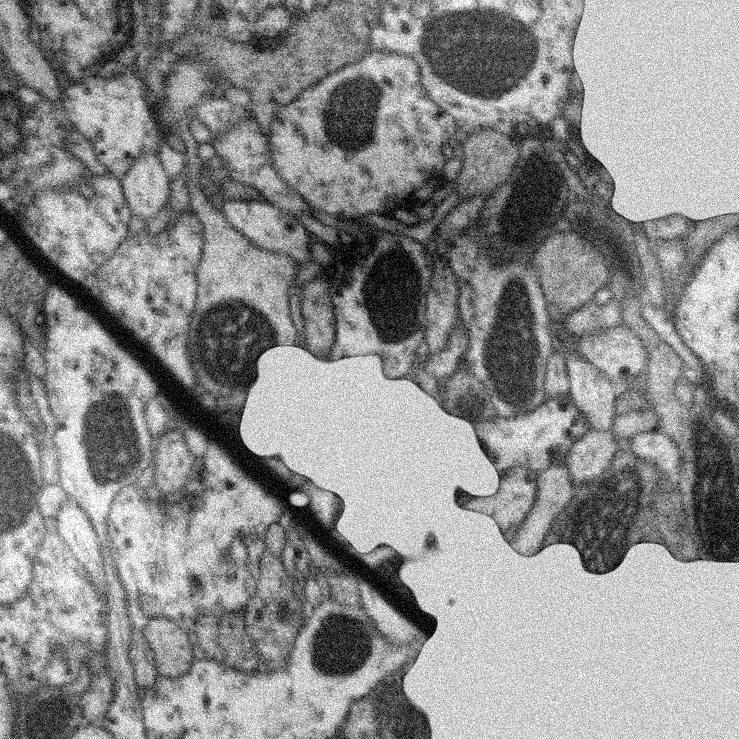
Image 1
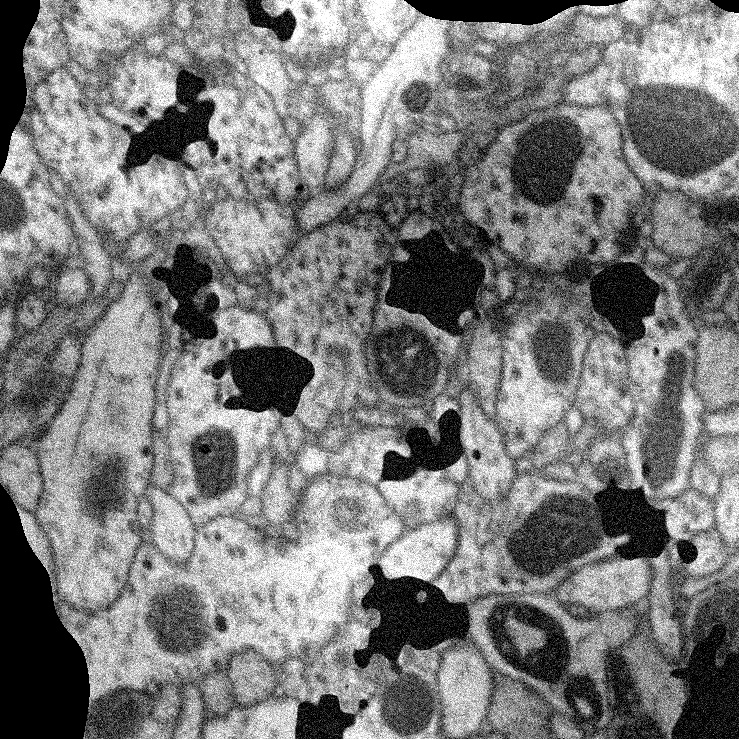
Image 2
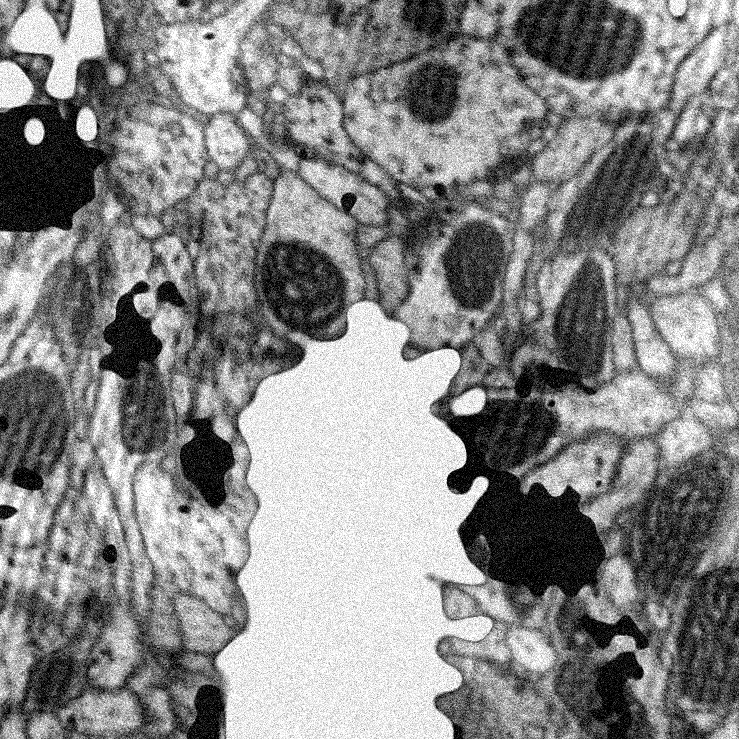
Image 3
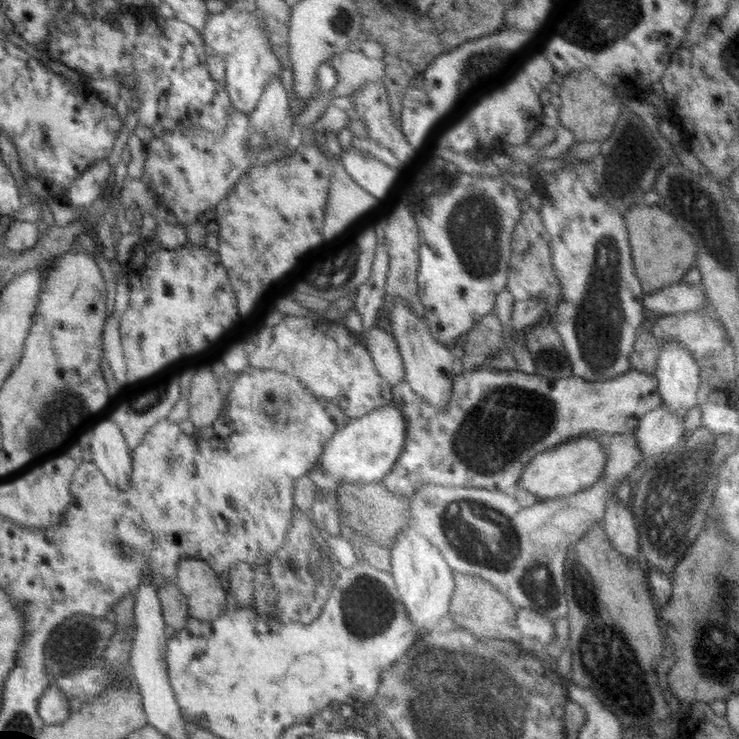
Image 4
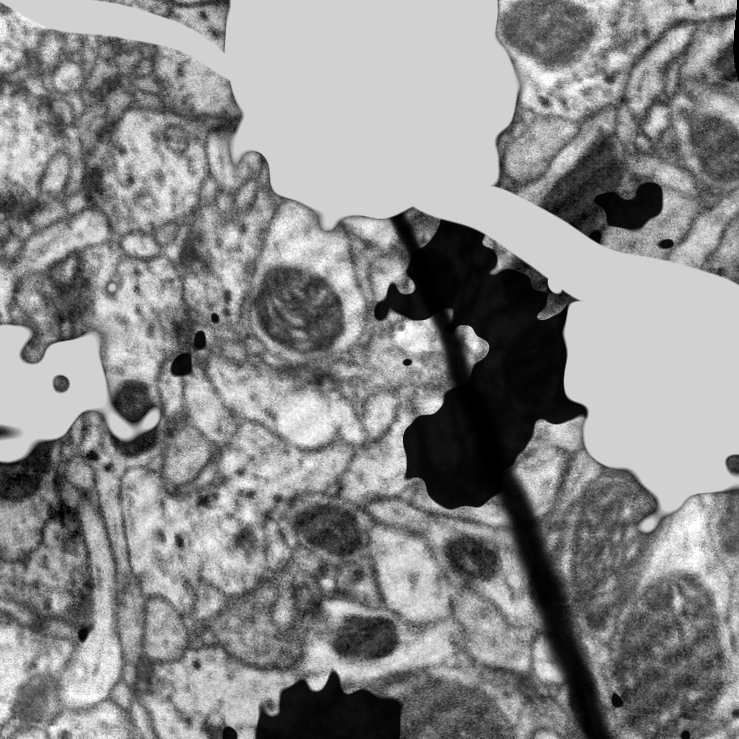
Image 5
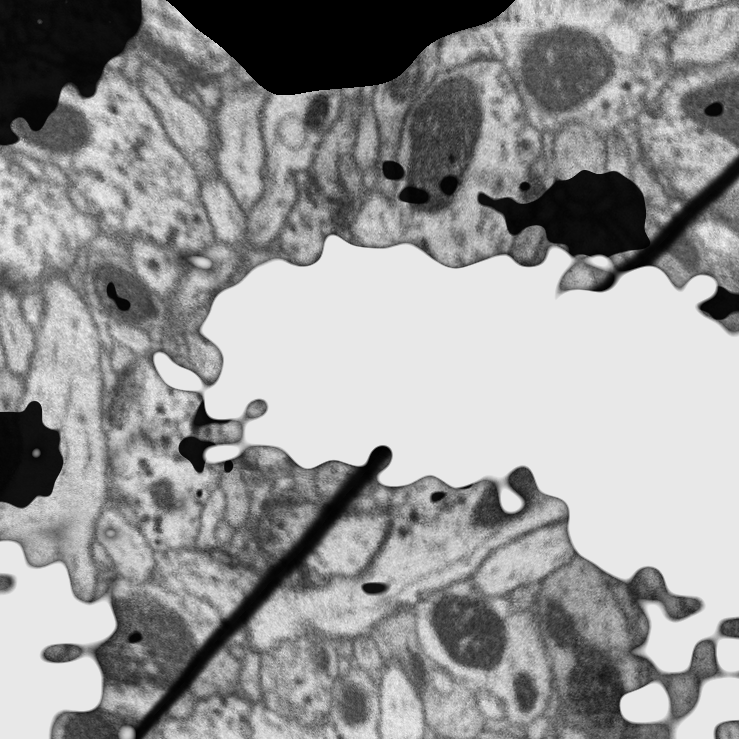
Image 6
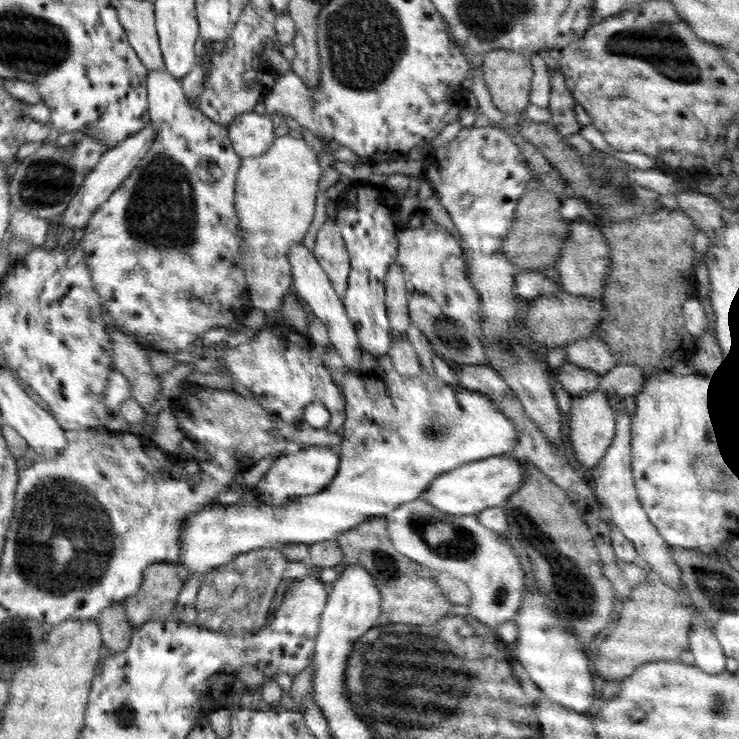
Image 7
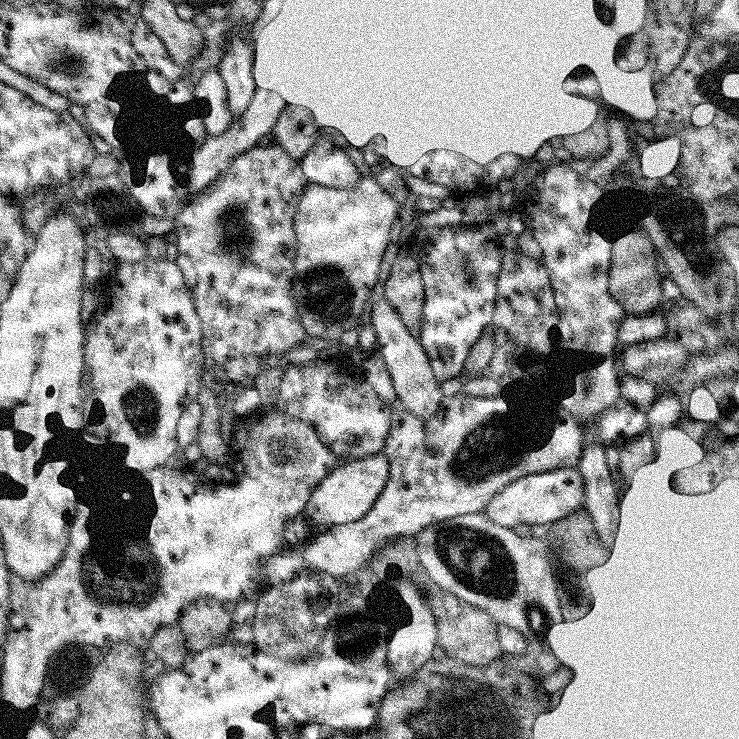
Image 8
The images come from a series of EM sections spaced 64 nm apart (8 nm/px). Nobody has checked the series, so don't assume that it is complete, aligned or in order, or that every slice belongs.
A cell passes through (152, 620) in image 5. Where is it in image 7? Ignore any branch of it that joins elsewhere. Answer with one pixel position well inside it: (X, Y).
(159, 592)

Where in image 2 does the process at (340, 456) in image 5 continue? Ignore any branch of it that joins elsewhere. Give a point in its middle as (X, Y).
(173, 623)

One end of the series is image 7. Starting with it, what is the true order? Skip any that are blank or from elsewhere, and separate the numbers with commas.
7, 6, 8, 2, 4, 1, 3, 5

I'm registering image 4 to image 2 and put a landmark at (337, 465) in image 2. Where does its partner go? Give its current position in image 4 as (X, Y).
(263, 359)

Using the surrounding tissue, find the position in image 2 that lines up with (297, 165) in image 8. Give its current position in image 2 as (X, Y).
(391, 232)

